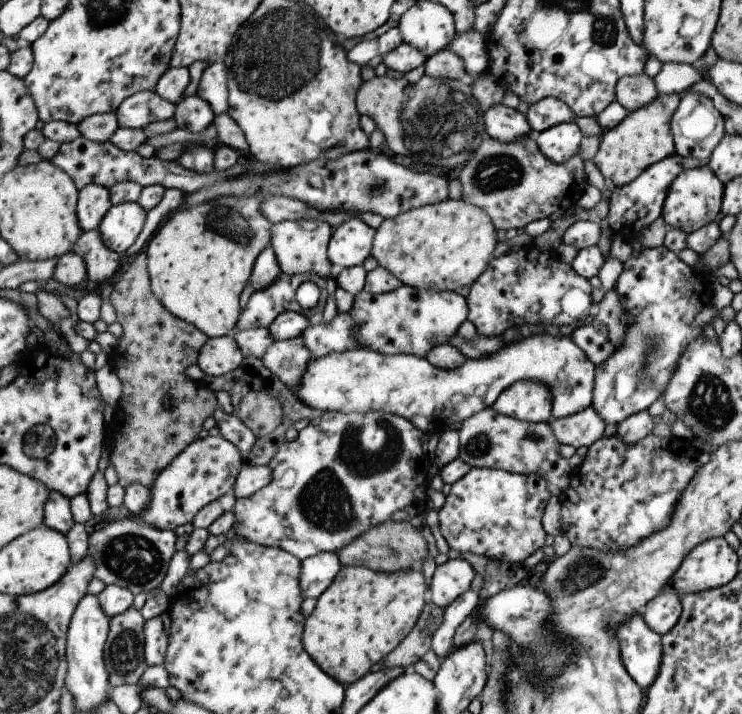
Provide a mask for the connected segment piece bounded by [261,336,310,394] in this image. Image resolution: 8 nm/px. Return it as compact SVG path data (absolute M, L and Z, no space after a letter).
M300 336L273 341L261 358L263 366L268 368L288 389L291 389L293 394L309 359L310 352Z

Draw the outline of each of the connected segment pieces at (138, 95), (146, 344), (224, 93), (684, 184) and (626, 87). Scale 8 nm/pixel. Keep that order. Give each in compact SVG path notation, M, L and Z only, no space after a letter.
M154 90L137 91L120 102L114 110L119 127L142 129L149 122L169 120L174 116L175 105L162 99Z
M143 249L138 251L125 272L116 276L111 286L108 299L113 307L116 322L122 328L122 336L114 348L114 373L121 381L122 395L119 402L113 406L110 425L106 429L107 437L112 440L108 458L116 472L117 483L121 487L139 483L149 488L157 474L190 442L198 438L197 433L201 430L203 420L212 416L214 410L219 408L216 394L206 382L192 381L183 374L187 366L196 364L198 350L208 338L193 325L175 318L151 292Z
M222 62L208 64L202 71L196 88L196 95L208 102L215 116L228 109L228 74Z
M702 165L693 169L683 169L666 192L661 211L661 218L668 228L676 228L686 235L713 221L720 212L723 184L717 180L714 172Z
M644 73L621 77L614 88L616 100L628 112L649 104L659 96L654 80Z

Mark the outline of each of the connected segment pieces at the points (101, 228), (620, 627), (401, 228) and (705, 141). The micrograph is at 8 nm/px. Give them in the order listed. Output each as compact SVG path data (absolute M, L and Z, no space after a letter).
M136 202L111 205L97 228L103 244L113 252L124 253L135 242L146 213Z
M632 614L614 626L620 659L627 674L645 690L652 684L659 670L662 644L643 620L642 615Z
M447 198L434 205L411 209L396 217L383 219L375 229L370 255L379 267L388 270L402 285L430 291L459 291L463 286L470 286L485 270L493 258L493 250L499 239L497 229L478 206L461 199Z
M687 91L681 96L678 107L670 118L670 133L675 154L679 157L693 156L702 161L708 158L719 139L725 134L724 120L707 96Z

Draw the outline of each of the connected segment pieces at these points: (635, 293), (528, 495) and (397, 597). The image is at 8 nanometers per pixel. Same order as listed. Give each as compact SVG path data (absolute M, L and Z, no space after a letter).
M664 245L641 249L622 262L621 272L615 279L613 290L628 317L621 344L603 362L594 365L592 407L605 424L618 425L636 412L645 410L661 396L676 369L681 353L697 337L703 334L703 327L711 325L718 311L711 302L712 278L707 273L683 263L675 253Z
M470 467L467 474L451 485L449 493L444 496L443 505L437 511L442 540L451 552L471 553L503 562L521 562L541 549L545 542L543 538L546 534L541 527L541 515L550 493L546 480L537 474L522 475L501 469Z
M343 566L339 567L339 572L335 575L335 578L331 581L331 584L318 596L313 610L306 616L304 627L302 630L302 647L308 655L312 658L312 661L333 680L336 680L340 685L348 686L352 682L359 680L362 676L369 673L369 666L382 660L382 658L389 654L400 642L411 632L411 629L417 622L419 613L422 611L423 596L427 595L427 588L425 587L425 580L421 574L419 567L413 567L404 571L393 571L393 574L387 574L380 571L372 571L365 567Z

